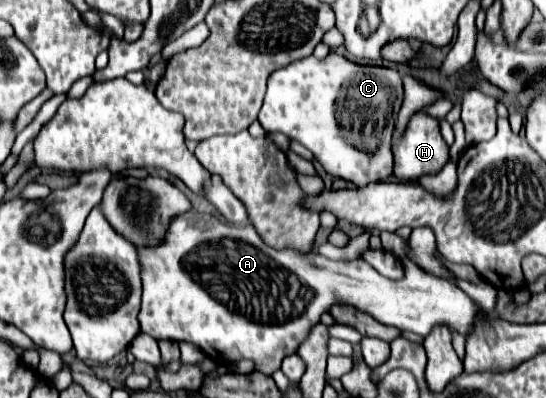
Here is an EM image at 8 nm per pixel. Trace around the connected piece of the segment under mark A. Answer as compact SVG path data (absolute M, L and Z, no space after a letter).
M187 211L173 219L161 247L135 249L139 253L143 283L143 303L139 313L141 333L155 339L195 343L209 359L223 365L249 359L257 363L257 371L269 377L281 369L281 361L287 355L297 353L297 347L309 337L309 331L333 305L359 309L383 325L393 325L401 331L413 331L423 337L429 335L437 323L447 323L449 329L457 329L467 335L469 325L479 311L479 305L473 303L459 287L425 273L409 259L405 261L405 277L401 281L389 281L363 259L331 261L317 251L303 253L297 249L273 249L261 241L253 225L231 225L197 211Z

